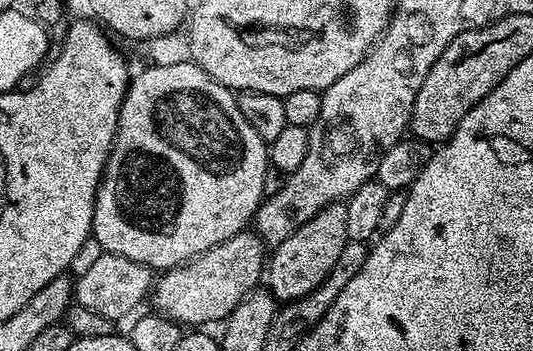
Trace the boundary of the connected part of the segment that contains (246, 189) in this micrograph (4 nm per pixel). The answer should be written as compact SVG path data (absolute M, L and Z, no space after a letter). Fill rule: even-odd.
M192 60L173 61L170 65L153 65L145 69L141 74L134 76L129 83L129 89L119 111L119 123L117 124L117 140L111 152L109 162L105 165L105 171L101 175L101 182L95 195L95 211L93 212L93 231L91 234L94 242L101 244L100 248L106 253L123 255L135 263L143 263L154 271L174 269L177 265L184 265L193 257L203 255L203 251L211 251L219 243L231 239L235 235L246 232L245 225L257 216L257 208L261 206L265 197L263 191L263 175L267 175L270 169L269 146L267 142L243 119L243 111L239 111L234 90L223 87L207 71L194 65Z

